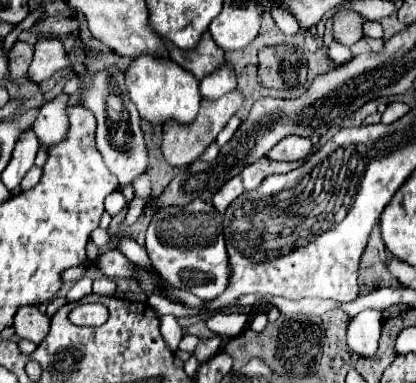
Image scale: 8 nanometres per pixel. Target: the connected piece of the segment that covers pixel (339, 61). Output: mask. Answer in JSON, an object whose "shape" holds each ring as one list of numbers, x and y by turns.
{"shape":[[333,41,331,45,329,45,329,59,335,63,335,65,343,65,345,61,349,61,353,55,351,55,351,51,349,51,349,47,345,47,345,45,341,45,341,43,337,43,337,41]]}

